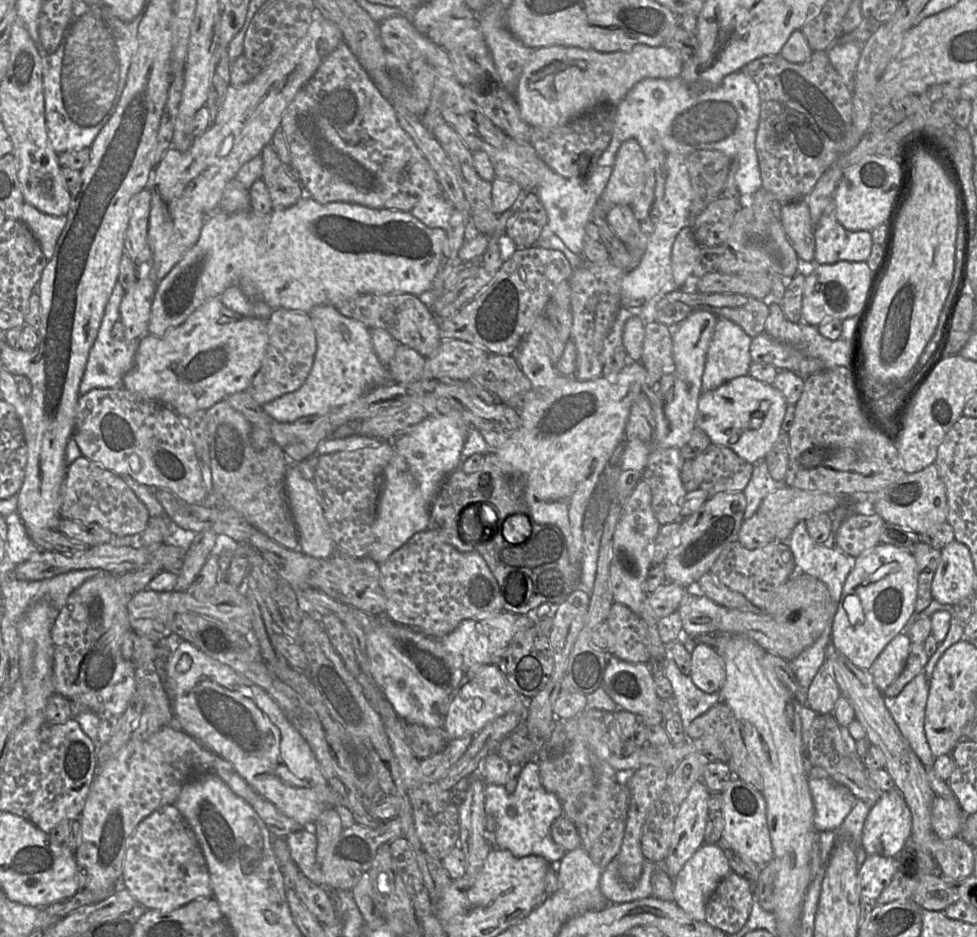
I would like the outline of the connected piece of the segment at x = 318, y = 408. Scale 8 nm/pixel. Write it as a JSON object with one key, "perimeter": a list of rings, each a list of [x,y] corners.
{"perimeter":[[[329,305],[315,306],[307,314],[314,326],[317,341],[312,369],[299,389],[262,406],[268,415],[282,423],[291,423],[305,416],[325,414],[357,400],[373,387],[386,385],[392,381],[387,367],[380,362],[374,351],[371,331],[365,324],[341,314],[334,306]]]}

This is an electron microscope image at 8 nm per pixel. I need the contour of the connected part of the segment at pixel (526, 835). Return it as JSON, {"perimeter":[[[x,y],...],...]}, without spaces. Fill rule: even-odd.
{"perimeter":[[[535,760],[522,765],[517,785],[512,793],[508,793],[504,785],[485,785],[484,797],[486,815],[496,821],[495,848],[509,850],[516,857],[541,856],[552,865],[558,864],[566,852],[554,842],[551,825],[563,816],[563,809],[558,797],[542,786],[539,767]],[[511,807],[515,815],[508,814]]]}

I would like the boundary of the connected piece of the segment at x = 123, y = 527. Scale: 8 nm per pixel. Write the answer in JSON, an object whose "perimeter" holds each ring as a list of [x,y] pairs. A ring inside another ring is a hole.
{"perimeter":[[[80,456],[67,465],[61,487],[61,518],[83,524],[97,524],[113,537],[141,534],[150,520],[146,506],[126,485],[122,477],[100,464]]]}

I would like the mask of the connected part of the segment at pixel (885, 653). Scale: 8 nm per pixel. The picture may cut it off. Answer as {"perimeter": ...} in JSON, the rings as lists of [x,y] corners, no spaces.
{"perimeter":[[[906,632],[898,634],[888,643],[868,670],[881,692],[884,692],[903,672],[910,646],[911,640],[908,634]]]}

